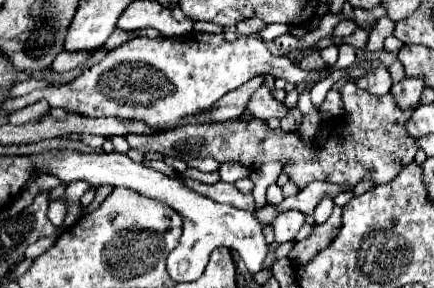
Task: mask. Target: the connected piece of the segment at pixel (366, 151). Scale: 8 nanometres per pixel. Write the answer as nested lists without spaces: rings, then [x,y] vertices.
[[[352,81],[342,87],[344,101],[344,117],[330,125],[330,139],[314,149],[312,143],[302,143],[298,133],[286,133],[282,129],[270,129],[262,119],[252,119],[250,123],[242,121],[224,121],[220,125],[184,125],[164,133],[148,135],[148,137],[126,137],[130,147],[148,153],[156,151],[168,157],[180,157],[182,161],[190,161],[194,157],[214,157],[216,161],[238,161],[250,171],[258,171],[264,163],[284,161],[284,173],[294,181],[300,189],[304,189],[312,181],[328,181],[336,185],[356,185],[362,179],[372,179],[374,183],[392,181],[406,165],[414,163],[416,155],[416,139],[410,137],[404,129],[406,119],[412,113],[400,113],[392,95],[386,93],[382,97],[364,93]]]

